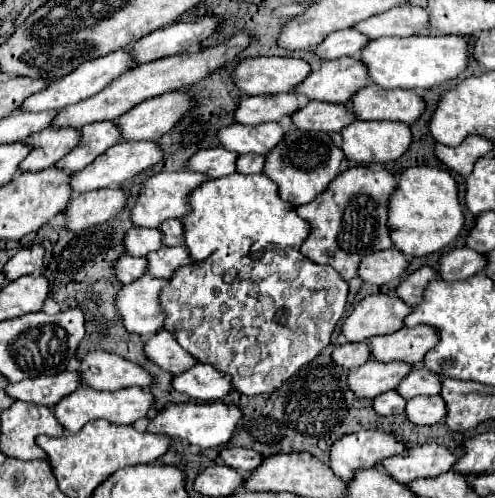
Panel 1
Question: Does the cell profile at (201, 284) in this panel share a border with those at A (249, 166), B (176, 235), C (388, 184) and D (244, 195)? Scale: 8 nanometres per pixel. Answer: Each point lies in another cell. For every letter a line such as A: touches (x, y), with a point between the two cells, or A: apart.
A: apart
B: apart
C: touches (324, 264)
D: touches (247, 251)

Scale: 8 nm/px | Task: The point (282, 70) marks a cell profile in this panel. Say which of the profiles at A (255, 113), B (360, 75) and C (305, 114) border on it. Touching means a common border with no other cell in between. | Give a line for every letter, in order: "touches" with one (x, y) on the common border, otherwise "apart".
A: touches (267, 93)
B: touches (302, 81)
C: apart

